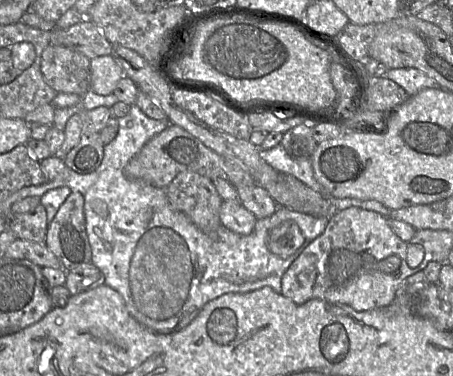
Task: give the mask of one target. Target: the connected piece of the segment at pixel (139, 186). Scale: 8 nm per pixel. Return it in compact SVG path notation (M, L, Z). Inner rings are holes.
M137 103L131 104L129 112L119 118L116 137L104 147L102 163L96 170L96 182L84 194L84 214L92 263L103 272L105 284L121 294L128 312L141 325L159 333L171 333L185 327L207 302L225 293L247 293L266 286L281 293L282 277L300 252L298 249L288 257L272 253L268 248L270 233L283 222L292 220L304 234L305 243L302 248L305 248L324 232L330 219L278 207L272 216L258 219L250 234L238 234L223 225L214 234L204 233L186 214L170 204L165 188L127 177L125 173L129 161L169 123L169 120L150 118Z

